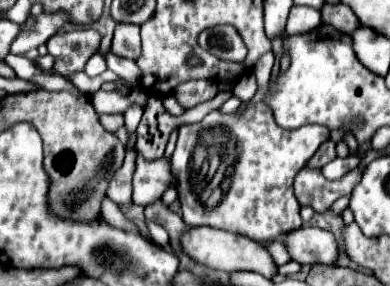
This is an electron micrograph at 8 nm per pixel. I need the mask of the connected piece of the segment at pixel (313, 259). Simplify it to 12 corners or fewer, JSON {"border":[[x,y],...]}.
{"border":[[302,226],[284,234],[284,246],[300,264],[334,264],[336,238]]}

